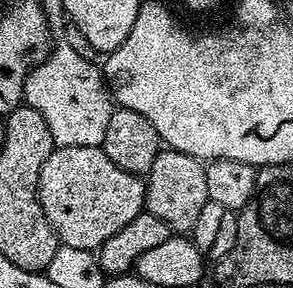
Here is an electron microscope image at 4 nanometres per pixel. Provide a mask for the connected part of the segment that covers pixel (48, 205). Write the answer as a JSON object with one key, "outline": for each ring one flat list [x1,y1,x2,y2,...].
{"outline":[[61,146,53,149,46,164,42,164,39,188,42,212,46,212,46,220,61,243,96,252,114,232,122,232,145,209,145,183,141,175,118,168,101,147]]}

